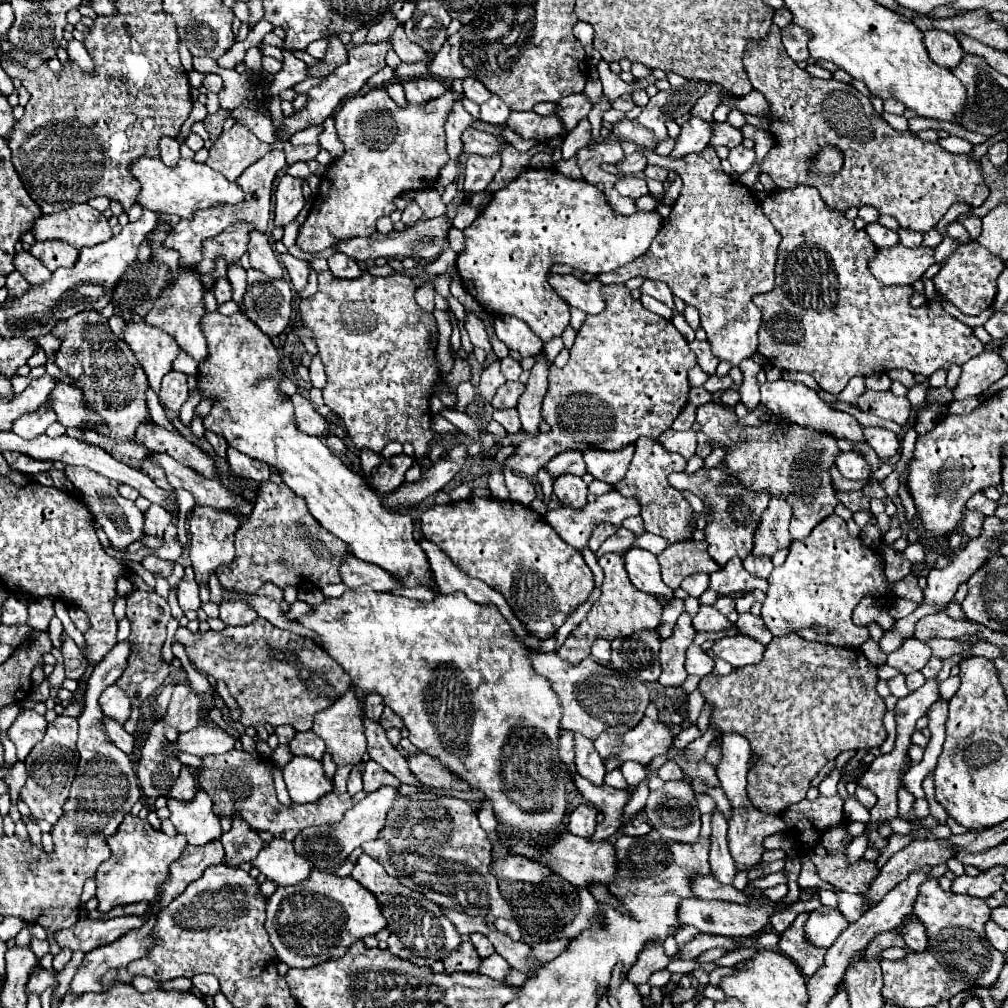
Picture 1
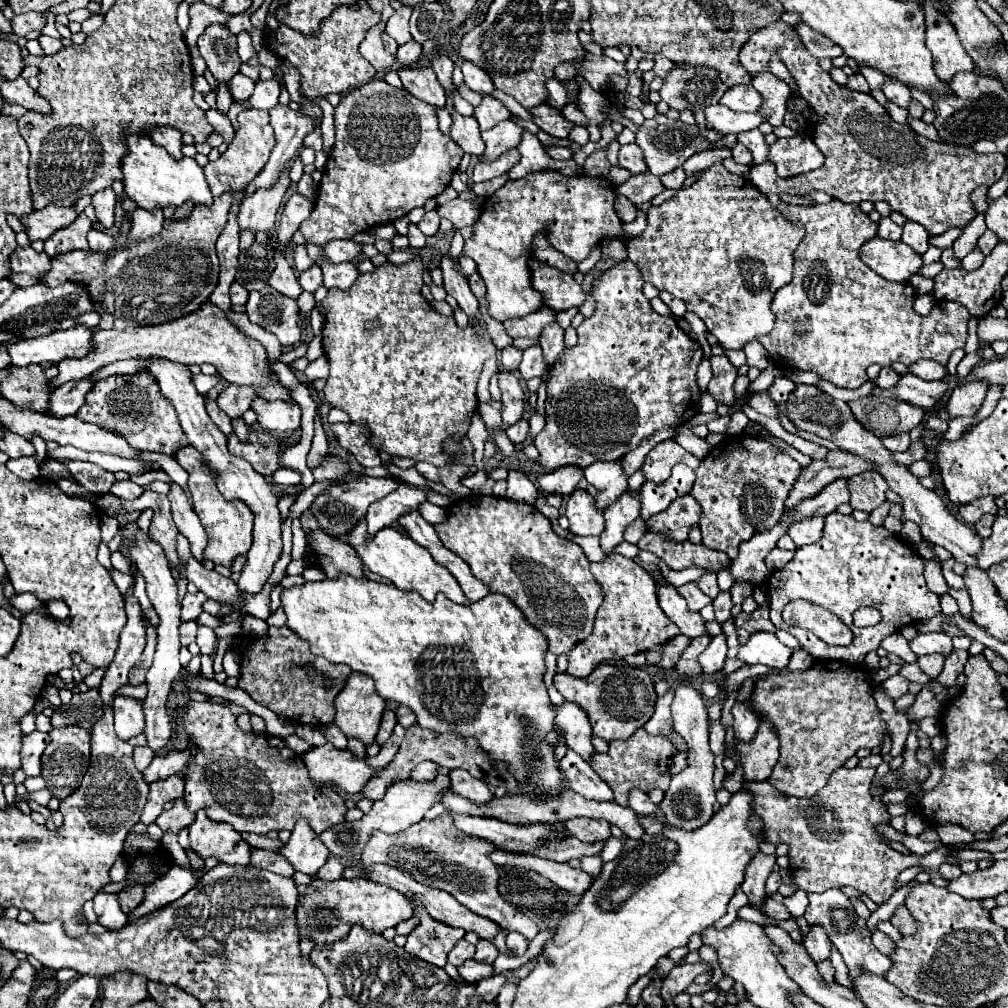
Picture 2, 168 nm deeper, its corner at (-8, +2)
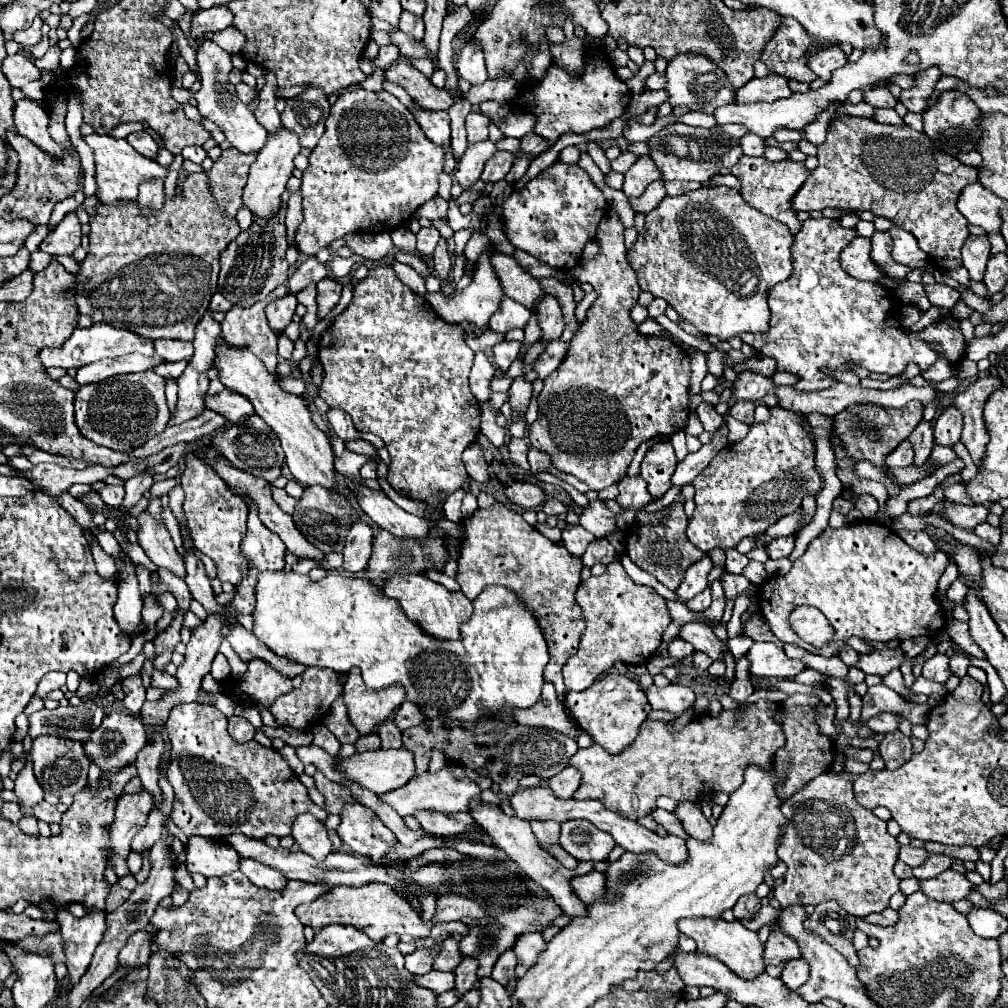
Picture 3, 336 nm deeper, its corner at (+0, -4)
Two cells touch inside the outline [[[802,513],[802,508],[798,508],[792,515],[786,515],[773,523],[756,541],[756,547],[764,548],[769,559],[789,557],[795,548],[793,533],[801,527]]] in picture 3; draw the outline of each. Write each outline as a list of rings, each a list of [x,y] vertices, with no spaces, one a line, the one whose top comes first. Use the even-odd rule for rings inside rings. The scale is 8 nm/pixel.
[[[798,508],[798,511],[794,511],[792,515],[786,515],[773,523],[766,529],[766,533],[756,541],[756,547],[765,548],[765,546],[768,546],[768,543],[772,542],[772,539],[793,536],[793,533],[801,527],[802,513],[802,508]]]
[[[784,536],[778,539],[772,539],[772,542],[765,546],[769,559],[781,559],[783,557],[789,557],[793,549],[795,548],[795,540],[793,536]]]

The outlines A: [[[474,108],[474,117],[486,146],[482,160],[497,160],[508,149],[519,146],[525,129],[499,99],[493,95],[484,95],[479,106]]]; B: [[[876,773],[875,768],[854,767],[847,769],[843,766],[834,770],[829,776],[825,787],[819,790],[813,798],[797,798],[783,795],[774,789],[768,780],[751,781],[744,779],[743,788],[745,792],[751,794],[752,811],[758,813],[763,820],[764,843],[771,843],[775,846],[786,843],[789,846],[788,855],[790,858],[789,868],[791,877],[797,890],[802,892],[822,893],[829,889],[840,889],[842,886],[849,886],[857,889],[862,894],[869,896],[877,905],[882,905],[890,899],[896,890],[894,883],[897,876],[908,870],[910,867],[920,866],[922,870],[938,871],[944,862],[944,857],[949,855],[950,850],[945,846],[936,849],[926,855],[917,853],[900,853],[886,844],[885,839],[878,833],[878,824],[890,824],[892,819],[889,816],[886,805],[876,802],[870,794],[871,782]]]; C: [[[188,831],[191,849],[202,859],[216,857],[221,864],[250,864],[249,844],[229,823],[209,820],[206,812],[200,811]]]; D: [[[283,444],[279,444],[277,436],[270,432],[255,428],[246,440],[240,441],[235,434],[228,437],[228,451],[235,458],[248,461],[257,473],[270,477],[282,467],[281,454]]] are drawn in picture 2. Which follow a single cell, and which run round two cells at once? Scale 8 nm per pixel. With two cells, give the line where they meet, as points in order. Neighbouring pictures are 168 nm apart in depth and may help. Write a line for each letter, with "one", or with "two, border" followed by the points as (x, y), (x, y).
A: two, border (510, 116), (495, 124), (481, 132)
B: one
C: one
D: one

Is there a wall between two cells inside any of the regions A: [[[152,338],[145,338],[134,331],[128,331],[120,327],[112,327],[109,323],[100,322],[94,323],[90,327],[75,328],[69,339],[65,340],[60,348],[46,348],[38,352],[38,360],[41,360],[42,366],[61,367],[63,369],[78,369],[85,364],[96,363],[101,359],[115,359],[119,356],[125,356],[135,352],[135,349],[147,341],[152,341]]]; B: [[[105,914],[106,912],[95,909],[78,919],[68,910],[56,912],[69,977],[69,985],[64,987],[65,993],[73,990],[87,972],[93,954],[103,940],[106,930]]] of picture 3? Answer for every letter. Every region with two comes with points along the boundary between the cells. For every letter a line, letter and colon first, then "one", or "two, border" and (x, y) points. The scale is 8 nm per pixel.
A: one
B: one

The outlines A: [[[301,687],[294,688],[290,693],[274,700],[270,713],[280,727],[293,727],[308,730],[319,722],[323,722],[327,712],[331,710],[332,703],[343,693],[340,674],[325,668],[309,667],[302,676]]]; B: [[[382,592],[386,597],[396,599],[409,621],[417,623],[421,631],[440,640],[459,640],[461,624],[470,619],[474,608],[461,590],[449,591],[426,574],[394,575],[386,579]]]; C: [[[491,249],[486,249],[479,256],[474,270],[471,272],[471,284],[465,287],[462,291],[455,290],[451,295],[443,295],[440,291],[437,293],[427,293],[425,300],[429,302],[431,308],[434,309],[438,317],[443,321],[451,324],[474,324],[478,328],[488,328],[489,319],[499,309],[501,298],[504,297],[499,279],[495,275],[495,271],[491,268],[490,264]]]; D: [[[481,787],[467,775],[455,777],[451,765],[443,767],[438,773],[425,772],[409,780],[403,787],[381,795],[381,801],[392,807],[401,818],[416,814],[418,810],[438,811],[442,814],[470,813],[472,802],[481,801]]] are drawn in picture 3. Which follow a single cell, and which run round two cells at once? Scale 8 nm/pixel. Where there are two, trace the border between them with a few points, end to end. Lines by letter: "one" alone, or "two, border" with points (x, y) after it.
A: one
B: one
C: one
D: one

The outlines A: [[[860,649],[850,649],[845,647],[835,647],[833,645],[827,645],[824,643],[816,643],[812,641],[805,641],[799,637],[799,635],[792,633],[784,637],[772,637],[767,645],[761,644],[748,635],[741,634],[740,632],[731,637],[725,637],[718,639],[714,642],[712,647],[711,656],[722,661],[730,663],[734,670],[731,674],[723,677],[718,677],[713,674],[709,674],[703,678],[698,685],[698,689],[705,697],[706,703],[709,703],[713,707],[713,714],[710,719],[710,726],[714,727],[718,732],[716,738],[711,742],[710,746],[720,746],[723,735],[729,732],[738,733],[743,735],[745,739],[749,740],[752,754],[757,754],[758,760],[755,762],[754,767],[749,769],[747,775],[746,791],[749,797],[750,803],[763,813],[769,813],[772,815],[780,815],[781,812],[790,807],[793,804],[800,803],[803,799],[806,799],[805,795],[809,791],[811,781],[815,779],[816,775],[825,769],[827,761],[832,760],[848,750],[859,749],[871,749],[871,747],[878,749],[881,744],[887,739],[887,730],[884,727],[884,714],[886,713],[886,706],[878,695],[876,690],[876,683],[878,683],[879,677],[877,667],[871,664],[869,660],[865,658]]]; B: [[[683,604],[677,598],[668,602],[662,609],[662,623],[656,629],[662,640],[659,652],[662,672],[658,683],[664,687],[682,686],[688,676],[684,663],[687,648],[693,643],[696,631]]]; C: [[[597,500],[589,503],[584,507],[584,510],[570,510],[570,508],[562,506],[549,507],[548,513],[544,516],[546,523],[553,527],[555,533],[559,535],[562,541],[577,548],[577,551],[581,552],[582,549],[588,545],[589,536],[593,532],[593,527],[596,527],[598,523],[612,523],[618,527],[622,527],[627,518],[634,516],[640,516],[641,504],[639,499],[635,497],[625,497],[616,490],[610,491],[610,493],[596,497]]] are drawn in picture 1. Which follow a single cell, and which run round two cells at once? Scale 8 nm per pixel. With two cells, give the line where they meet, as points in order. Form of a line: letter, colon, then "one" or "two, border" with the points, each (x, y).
A: two, border (766, 645), (759, 662), (734, 669)
B: two, border (685, 612), (677, 619), (672, 633), (662, 640)
C: one

